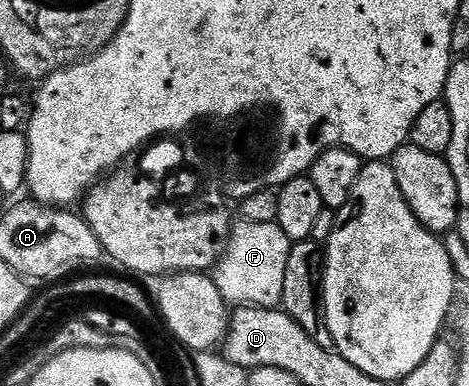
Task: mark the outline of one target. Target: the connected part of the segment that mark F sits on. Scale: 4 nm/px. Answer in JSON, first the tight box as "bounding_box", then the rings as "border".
{"bounding_box":[211,222,294,308],"border":[[[275,222],[234,223],[229,233],[229,242],[225,245],[225,253],[211,272],[213,282],[226,304],[243,308],[278,307],[283,292],[283,274],[287,274],[287,258],[293,245],[294,241],[289,240]]]}

